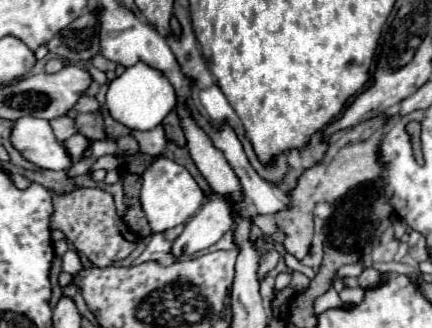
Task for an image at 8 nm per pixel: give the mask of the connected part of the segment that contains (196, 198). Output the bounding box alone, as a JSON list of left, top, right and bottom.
[141,157,203,231]

